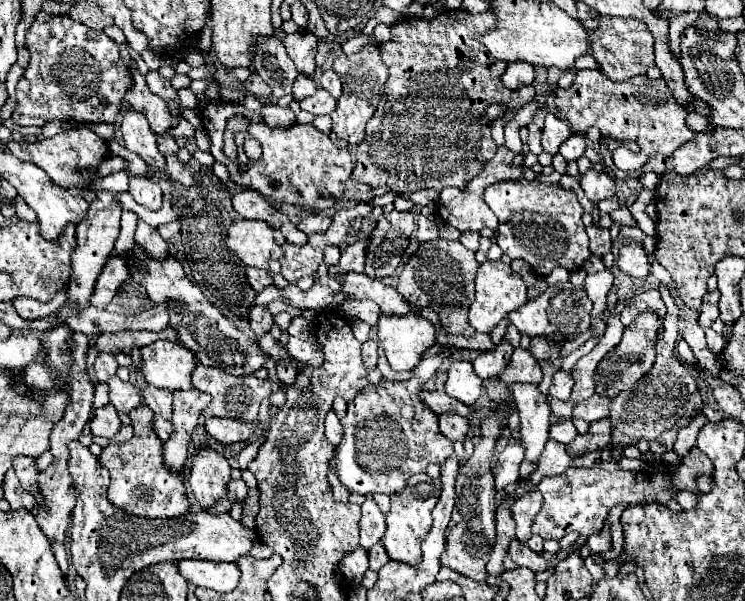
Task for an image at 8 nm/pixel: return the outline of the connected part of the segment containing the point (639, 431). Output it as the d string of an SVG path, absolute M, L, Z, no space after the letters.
M660 285L660 295L665 303L667 313L664 321L664 335L660 337L656 351L656 363L654 369L650 373L646 373L646 377L642 377L642 381L638 385L634 385L634 389L622 391L618 393L618 397L610 403L610 423L612 423L612 441L610 447L628 447L628 445L638 445L638 441L654 441L660 433L672 429L680 417L692 417L698 413L698 409L702 407L702 395L700 395L700 387L698 387L698 379L692 373L694 369L686 369L686 365L682 365L684 361L678 359L676 353L676 342L678 339L678 314L679 308L668 287Z

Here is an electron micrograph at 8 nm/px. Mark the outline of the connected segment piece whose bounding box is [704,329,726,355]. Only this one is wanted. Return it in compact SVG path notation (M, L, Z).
M704 329L704 331L706 331L706 339L708 339L708 349L718 355L724 349L724 345L726 345L724 337L718 335L718 333L714 333L714 329Z

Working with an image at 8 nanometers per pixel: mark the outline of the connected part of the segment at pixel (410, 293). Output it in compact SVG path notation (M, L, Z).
M434 239L428 243L422 243L420 249L410 257L410 261L404 265L400 277L398 277L398 293L412 305L420 303L422 307L434 307L434 311L440 317L440 323L450 335L464 335L472 337L476 331L470 329L468 323L468 297L466 293L474 293L474 277L478 271L478 261L472 251L468 251L460 241L448 241L448 239Z

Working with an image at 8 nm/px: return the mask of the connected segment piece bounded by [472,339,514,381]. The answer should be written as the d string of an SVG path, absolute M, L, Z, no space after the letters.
M502 339L494 349L490 349L490 351L486 351L486 353L478 355L476 359L472 359L472 365L474 365L476 375L478 375L480 379L484 379L484 381L490 379L490 377L500 375L500 373L506 369L512 351L514 351L514 347L512 347L508 341Z

